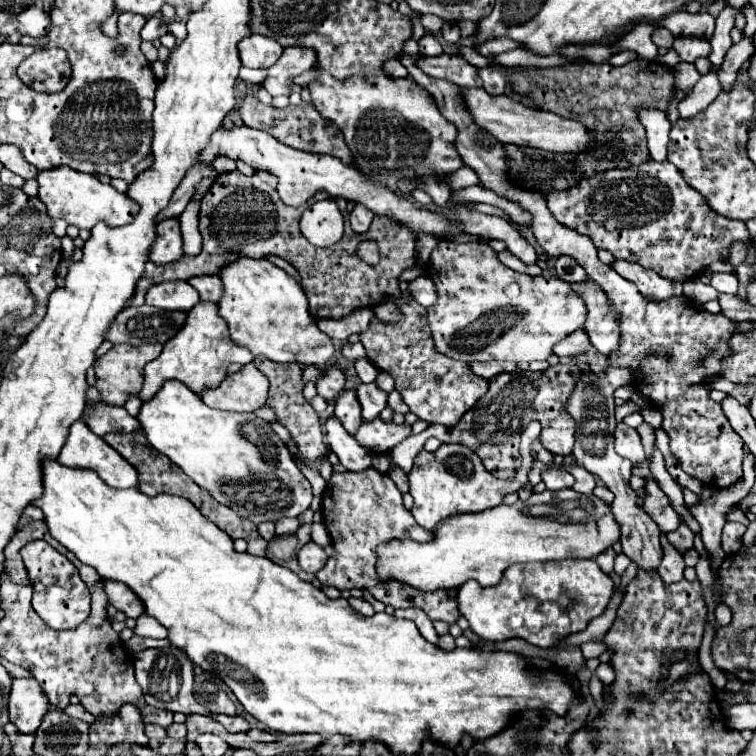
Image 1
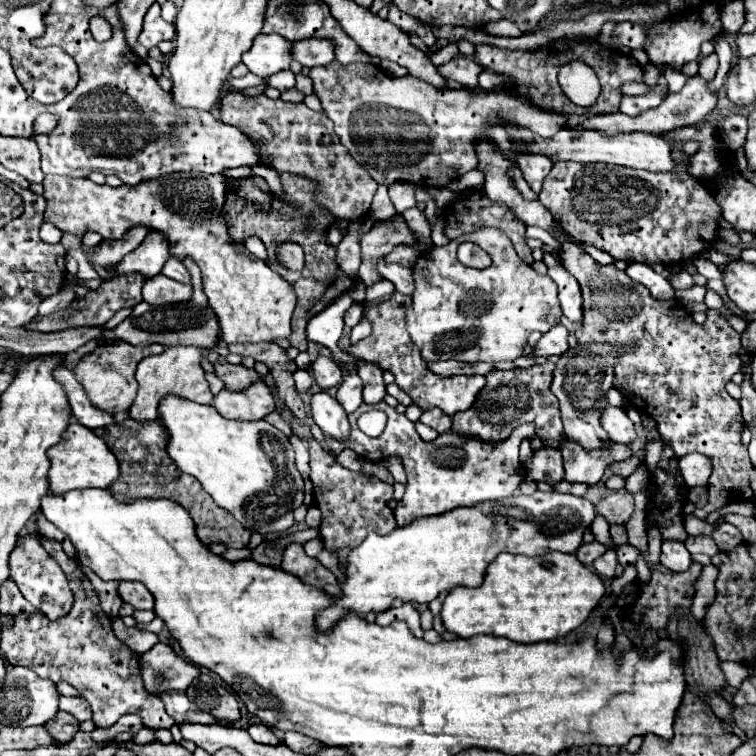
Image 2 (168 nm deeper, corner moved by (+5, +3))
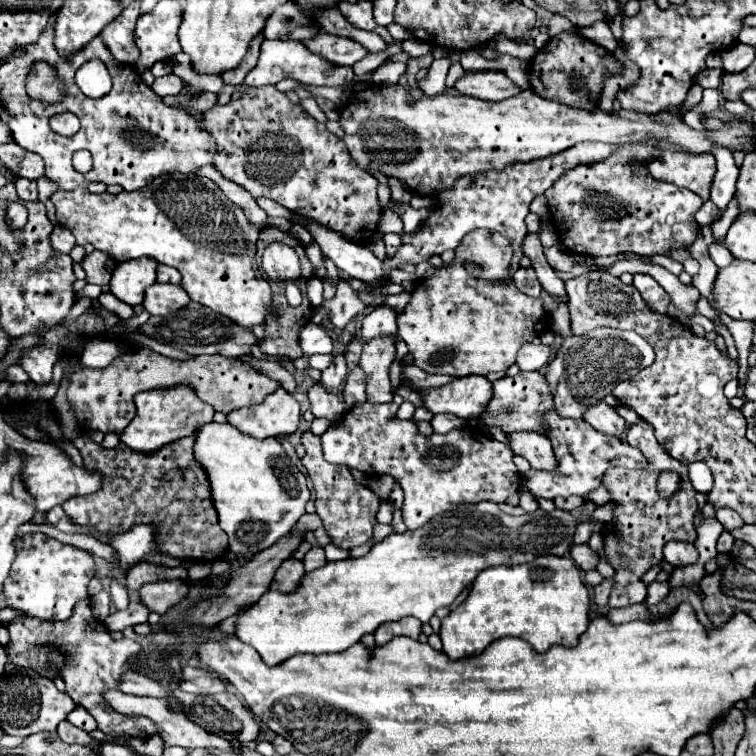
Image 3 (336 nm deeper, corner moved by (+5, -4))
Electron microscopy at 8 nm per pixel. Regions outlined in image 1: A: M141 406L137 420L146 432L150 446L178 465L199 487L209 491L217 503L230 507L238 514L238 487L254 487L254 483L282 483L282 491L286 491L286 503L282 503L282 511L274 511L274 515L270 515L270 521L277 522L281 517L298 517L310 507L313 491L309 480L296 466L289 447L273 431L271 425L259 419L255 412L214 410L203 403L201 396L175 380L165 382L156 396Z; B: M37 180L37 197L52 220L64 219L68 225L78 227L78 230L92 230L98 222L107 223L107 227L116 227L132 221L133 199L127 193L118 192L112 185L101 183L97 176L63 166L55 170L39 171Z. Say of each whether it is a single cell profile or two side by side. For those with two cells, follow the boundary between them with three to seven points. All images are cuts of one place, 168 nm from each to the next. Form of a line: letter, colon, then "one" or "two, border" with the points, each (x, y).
A: one
B: one

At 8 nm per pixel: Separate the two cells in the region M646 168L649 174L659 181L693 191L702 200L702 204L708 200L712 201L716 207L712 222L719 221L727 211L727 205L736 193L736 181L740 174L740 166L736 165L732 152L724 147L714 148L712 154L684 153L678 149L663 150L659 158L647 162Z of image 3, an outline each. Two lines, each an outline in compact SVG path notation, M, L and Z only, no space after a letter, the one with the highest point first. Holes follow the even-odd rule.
M724 147L712 150L715 156L717 171L712 181L710 201L716 207L712 222L719 221L727 211L727 205L736 193L736 181L740 174L740 166L736 165L732 152Z
M663 150L659 158L647 162L646 168L659 181L693 191L702 200L702 204L710 200L712 181L717 171L713 154Z

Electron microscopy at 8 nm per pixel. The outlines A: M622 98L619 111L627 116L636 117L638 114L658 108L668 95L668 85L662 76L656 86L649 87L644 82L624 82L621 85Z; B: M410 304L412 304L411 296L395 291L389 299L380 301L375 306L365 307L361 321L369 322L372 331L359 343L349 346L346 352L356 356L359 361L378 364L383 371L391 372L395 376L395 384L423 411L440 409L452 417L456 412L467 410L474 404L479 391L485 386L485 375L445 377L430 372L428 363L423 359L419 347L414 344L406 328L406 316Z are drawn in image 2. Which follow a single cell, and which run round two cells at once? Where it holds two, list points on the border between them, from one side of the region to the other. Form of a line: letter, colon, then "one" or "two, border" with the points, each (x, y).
A: two, border (650, 87), (647, 92), (641, 95), (630, 94), (624, 97)
B: one

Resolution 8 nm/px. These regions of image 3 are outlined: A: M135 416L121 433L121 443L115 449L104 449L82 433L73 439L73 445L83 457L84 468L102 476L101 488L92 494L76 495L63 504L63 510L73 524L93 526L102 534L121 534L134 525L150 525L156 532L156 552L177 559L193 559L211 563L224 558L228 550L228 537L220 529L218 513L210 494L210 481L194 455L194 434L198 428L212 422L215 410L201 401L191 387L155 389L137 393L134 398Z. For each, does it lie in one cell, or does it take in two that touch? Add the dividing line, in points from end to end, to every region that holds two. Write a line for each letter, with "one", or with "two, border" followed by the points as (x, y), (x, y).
A: two, border (193, 436), (183, 436), (168, 442), (153, 452), (133, 450), (126, 444), (121, 443)

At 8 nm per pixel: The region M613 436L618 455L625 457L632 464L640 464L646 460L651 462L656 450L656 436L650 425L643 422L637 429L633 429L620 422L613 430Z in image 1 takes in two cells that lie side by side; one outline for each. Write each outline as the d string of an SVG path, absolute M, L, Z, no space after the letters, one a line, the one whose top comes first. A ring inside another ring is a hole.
M620 422L613 430L613 436L615 439L615 451L618 452L618 455L625 457L632 464L640 464L647 460L637 429Z
M645 422L641 423L637 430L641 437L641 443L646 454L646 459L651 462L654 450L656 450L655 430L652 430L652 427Z

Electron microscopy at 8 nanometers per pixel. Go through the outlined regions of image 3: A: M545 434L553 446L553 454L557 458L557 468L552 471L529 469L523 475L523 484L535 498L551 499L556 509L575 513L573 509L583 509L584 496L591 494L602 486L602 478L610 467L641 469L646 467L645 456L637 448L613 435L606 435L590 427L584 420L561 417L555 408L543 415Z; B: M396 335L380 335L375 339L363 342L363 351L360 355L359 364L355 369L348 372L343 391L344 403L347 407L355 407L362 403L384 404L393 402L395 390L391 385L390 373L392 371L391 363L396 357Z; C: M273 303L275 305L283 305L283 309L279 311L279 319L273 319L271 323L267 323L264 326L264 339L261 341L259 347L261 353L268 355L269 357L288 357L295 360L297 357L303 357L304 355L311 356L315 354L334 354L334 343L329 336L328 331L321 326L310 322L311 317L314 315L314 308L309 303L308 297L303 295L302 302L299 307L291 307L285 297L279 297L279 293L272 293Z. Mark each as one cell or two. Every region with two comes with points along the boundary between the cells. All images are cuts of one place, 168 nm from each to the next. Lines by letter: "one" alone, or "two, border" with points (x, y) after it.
A: two, border (583, 497), (559, 495), (551, 499)
B: two, border (358, 365), (361, 367), (365, 377), (366, 401)
C: two, border (310, 322), (298, 332), (297, 337), (298, 345), (304, 354)

